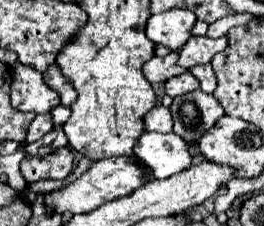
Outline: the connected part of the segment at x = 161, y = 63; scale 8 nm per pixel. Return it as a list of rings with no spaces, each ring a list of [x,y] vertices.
[[[169,52],[167,56],[159,58],[159,56],[153,56],[145,66],[143,66],[143,74],[145,78],[151,82],[151,84],[157,84],[157,82],[165,82],[173,76],[179,76],[185,72],[185,68],[181,68],[177,64],[179,60],[179,52]]]

